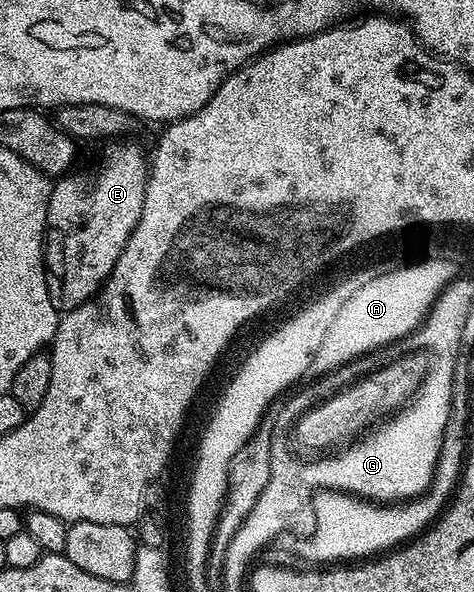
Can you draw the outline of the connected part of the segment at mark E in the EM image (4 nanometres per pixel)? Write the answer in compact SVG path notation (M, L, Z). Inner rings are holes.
M130 141L109 142L100 159L100 167L93 171L76 169L52 183L46 209L48 225L44 228L44 280L50 289L50 301L61 312L74 310L103 288L114 265L118 265L118 257L122 257L122 249L126 249L126 241L130 241L130 233L134 233L142 217L150 163L146 151L144 155L138 144L126 142Z

